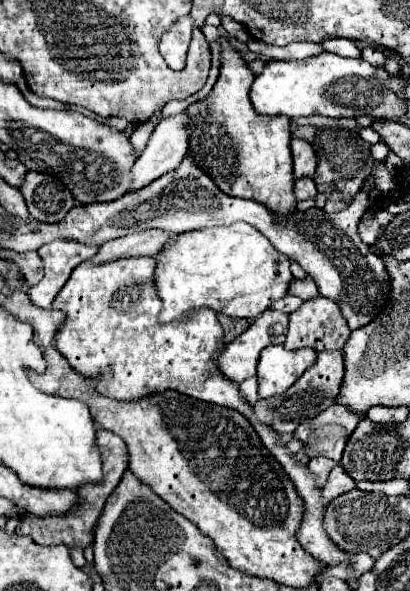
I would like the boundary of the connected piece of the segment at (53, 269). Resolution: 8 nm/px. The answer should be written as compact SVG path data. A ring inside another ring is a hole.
M68 239L52 241L52 243L40 247L38 255L44 261L44 279L38 285L28 289L30 301L40 309L50 309L54 297L64 287L64 283L68 281L74 267L92 259L92 255L96 251L98 251L98 247L82 245L78 241L74 243Z

